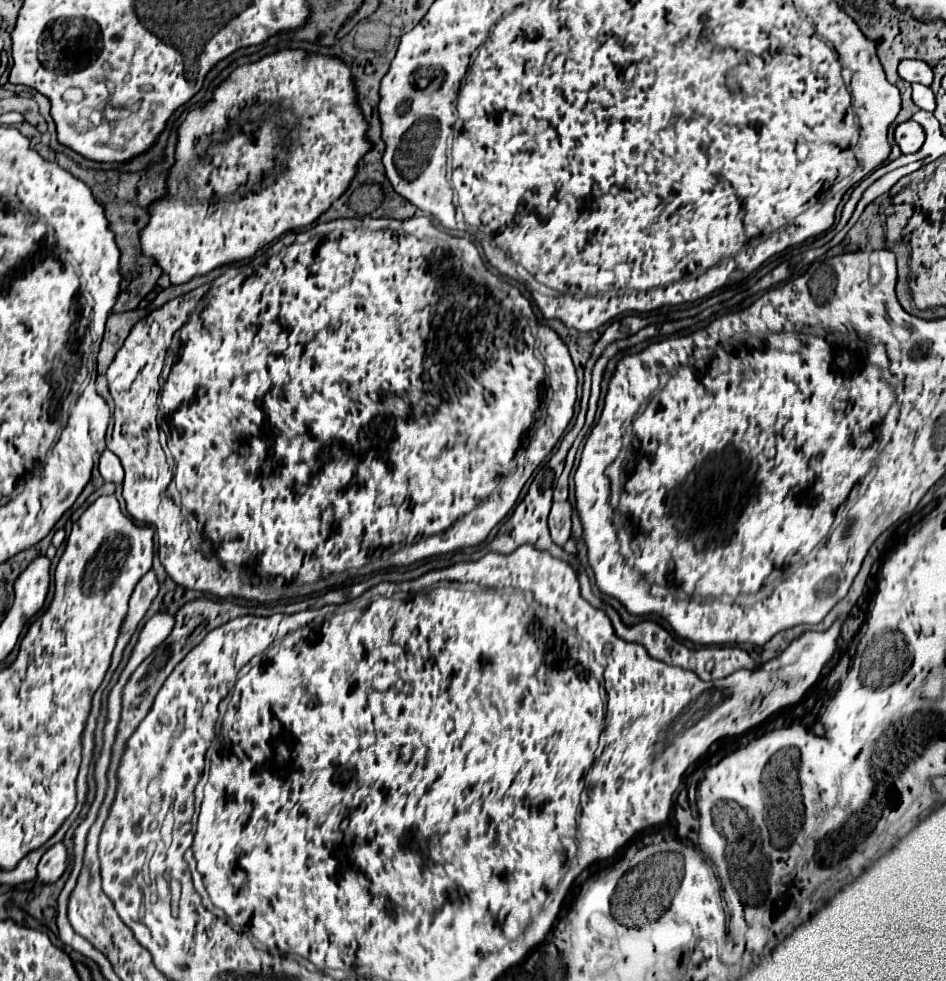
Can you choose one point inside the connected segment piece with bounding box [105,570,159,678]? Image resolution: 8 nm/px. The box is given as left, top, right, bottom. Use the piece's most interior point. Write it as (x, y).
(146, 589)

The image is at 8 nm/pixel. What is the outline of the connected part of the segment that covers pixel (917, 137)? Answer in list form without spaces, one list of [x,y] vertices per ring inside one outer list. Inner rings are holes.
[[[907,120],[895,128],[895,142],[899,144],[903,154],[917,152],[923,146],[923,140],[925,140],[923,128],[913,120]]]

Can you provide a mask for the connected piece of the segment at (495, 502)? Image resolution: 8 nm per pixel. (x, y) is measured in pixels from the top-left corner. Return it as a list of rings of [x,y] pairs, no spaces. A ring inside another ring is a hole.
[[[339,218],[315,226],[315,232],[311,230],[307,238],[301,238],[301,232],[297,236],[283,236],[241,268],[231,268],[229,274],[213,280],[213,286],[211,282],[203,284],[149,312],[131,328],[125,344],[111,362],[106,378],[115,402],[115,428],[106,447],[125,468],[123,498],[127,512],[135,520],[155,526],[159,560],[173,582],[213,596],[219,592],[219,598],[237,596],[259,602],[307,596],[387,566],[409,566],[423,558],[481,544],[491,528],[509,514],[525,482],[565,432],[577,398],[577,376],[567,344],[551,328],[547,336],[547,328],[541,326],[537,330],[543,356],[541,364],[529,340],[529,324],[523,314],[525,304],[527,300],[515,286],[485,268],[471,240],[437,230],[429,218]],[[160,394],[175,396],[175,404],[169,404],[171,416],[168,418],[158,419]]]

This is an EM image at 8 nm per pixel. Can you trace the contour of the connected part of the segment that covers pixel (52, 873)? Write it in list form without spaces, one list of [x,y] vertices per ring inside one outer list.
[[[59,842],[43,854],[39,868],[37,868],[39,882],[51,884],[51,882],[59,880],[59,876],[65,872],[65,866],[67,866],[67,852],[65,852],[65,846]]]

